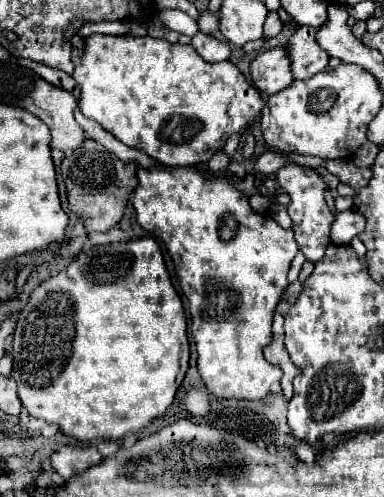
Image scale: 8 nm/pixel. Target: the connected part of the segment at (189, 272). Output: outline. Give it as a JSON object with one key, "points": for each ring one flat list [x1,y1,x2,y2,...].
{"points":[[231,162,221,172,211,172,211,178,205,176,207,166,161,166,137,169,138,186,133,192,133,206,137,210,137,222,161,238,173,258,175,272,183,294,189,300,191,312,191,332,197,346,197,366,203,376,203,382,209,394,217,398,239,398,239,400,259,400,269,394,273,382,279,382,283,370,269,364,263,358,263,348,273,340,271,320,281,300,281,294,287,288,287,272,293,256,297,254,297,242,293,230,281,228,269,212,255,212,249,206,249,198,235,188,233,178,243,180,247,176,245,166]]}

